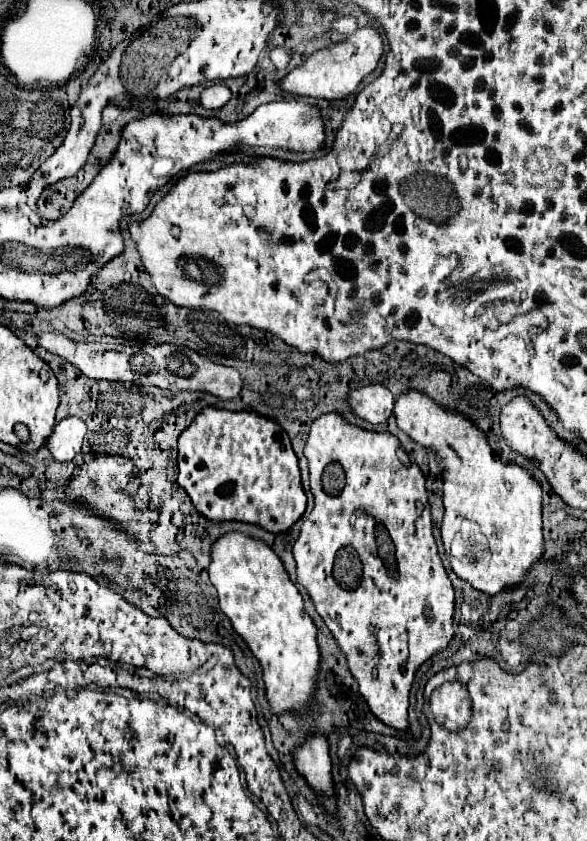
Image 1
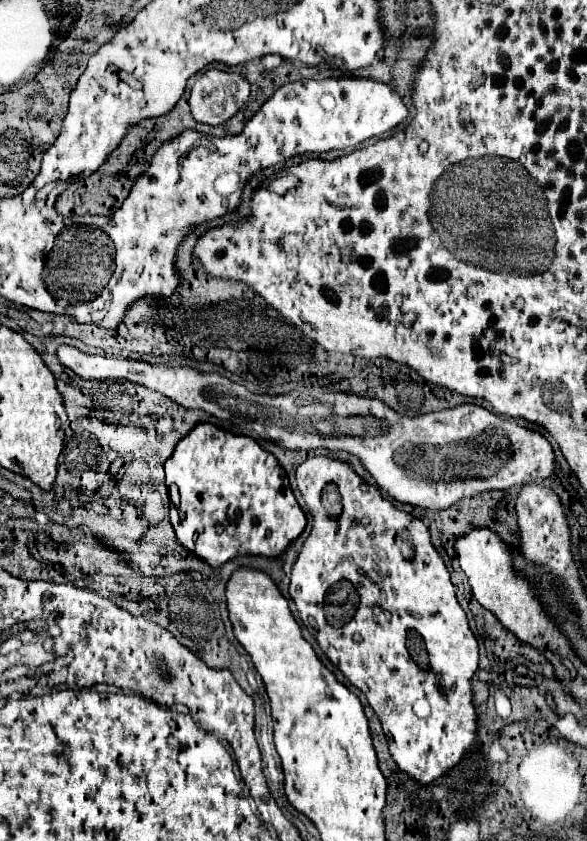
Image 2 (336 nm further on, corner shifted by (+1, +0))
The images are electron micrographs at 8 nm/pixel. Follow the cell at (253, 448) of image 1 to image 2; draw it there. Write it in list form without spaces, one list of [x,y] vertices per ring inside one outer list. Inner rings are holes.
[[[199,423],[179,441],[175,453],[165,461],[165,485],[167,489],[173,485],[179,489],[179,505],[171,503],[169,507],[177,543],[201,561],[209,563],[213,569],[219,569],[227,561],[243,555],[279,557],[307,525],[305,513],[299,507],[289,479],[275,455],[265,453],[251,437],[233,435],[211,423]]]

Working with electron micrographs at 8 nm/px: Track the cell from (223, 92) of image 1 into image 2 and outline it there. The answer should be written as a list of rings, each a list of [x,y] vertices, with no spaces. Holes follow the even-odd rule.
[[[209,69],[201,73],[191,89],[189,105],[193,119],[219,125],[245,107],[251,93],[249,81],[231,71]]]

